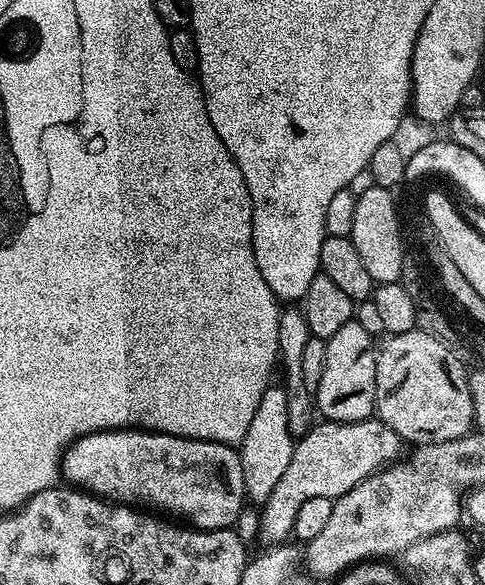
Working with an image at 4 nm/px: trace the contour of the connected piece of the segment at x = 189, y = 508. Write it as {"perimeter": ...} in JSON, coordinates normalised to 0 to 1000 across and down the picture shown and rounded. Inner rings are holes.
{"perimeter":[[[293,733],[196,737],[188,744],[169,744],[163,750],[157,750],[155,756],[138,766],[138,773],[130,776],[130,783],[126,786],[126,812],[140,827],[153,829],[157,834],[169,836],[206,853],[216,853],[247,863],[268,863],[280,870],[297,867],[303,870],[318,870],[322,875],[338,874],[338,877],[328,877],[334,877],[344,884],[359,884],[363,889],[392,897],[406,908],[456,908],[485,897],[485,892],[493,887],[493,879],[501,874],[501,856],[505,858],[511,851],[505,815],[501,814],[499,805],[495,773],[487,769],[482,762],[464,757],[423,754],[421,750],[384,750],[371,744],[330,744],[326,740],[297,737]]]}

